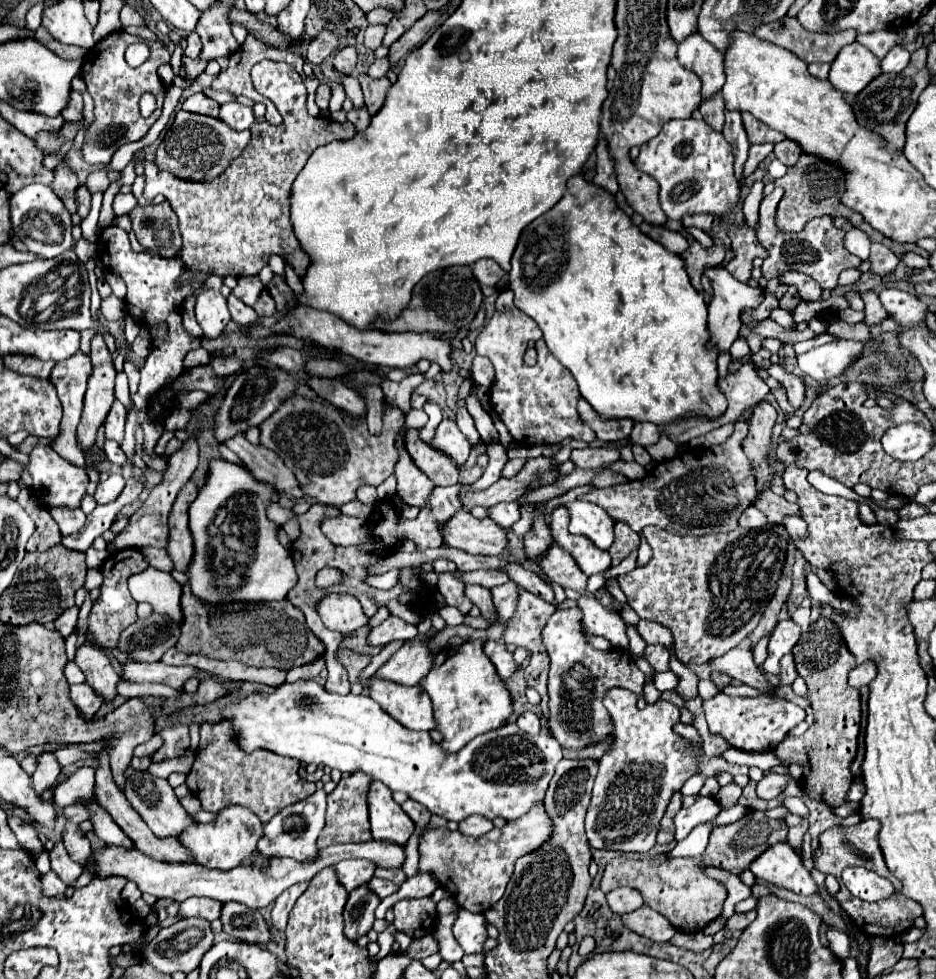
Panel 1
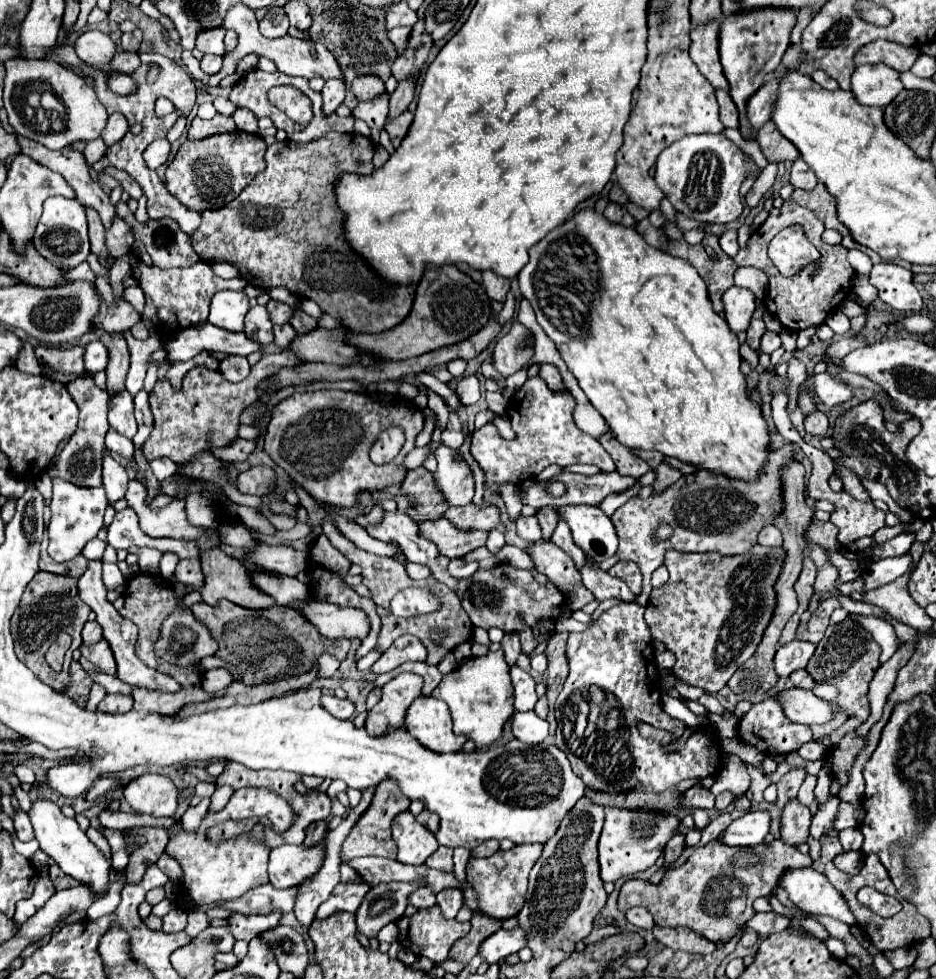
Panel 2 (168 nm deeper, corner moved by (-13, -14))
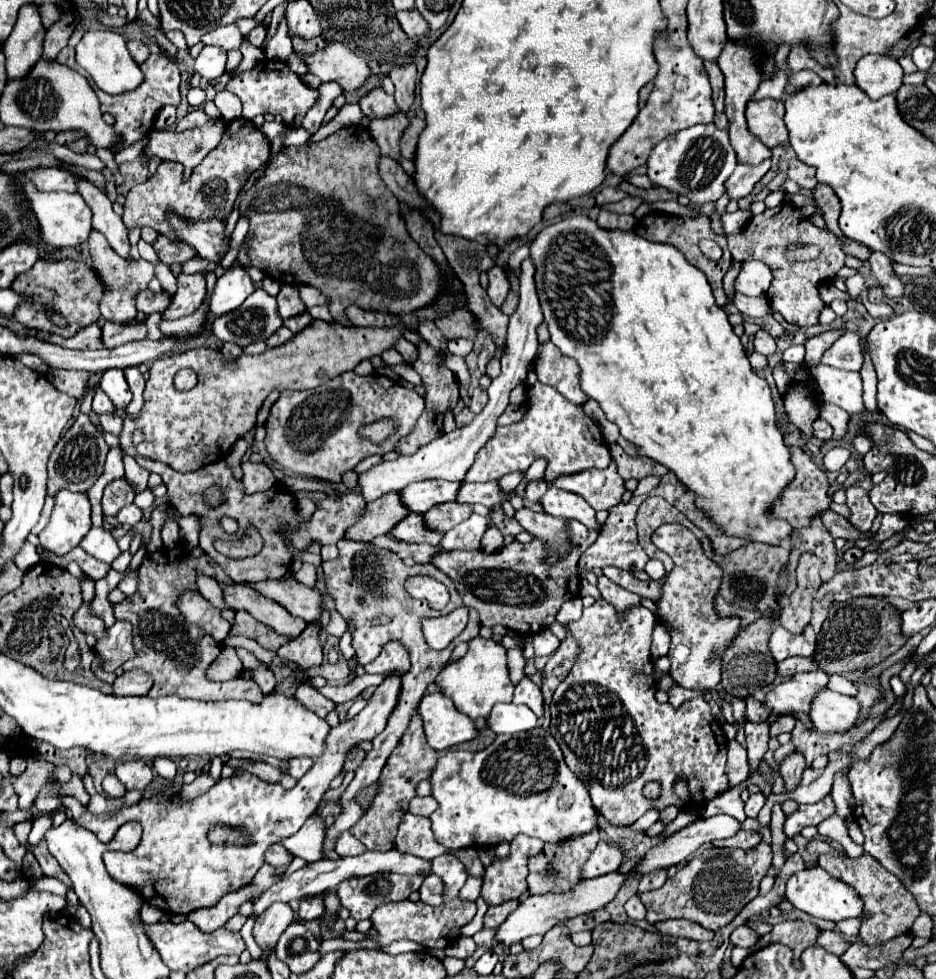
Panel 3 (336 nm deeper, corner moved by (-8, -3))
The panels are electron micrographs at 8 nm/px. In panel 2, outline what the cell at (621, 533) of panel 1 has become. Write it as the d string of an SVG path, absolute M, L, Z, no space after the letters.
M621 561L621 563L613 565L613 567L609 569L609 575L623 579L623 581L627 583L627 587L629 587L635 595L639 595L639 591L641 591L641 581L643 581L643 579L641 579L639 567L637 567L633 561Z

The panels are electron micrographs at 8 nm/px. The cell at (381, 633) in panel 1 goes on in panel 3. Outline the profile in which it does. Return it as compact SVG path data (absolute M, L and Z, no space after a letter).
M390 640L380 656L366 664L364 670L368 674L404 674L410 670L410 654L398 640Z

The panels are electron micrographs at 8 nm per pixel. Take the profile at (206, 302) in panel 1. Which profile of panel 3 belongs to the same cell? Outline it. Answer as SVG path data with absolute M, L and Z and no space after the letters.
M232 266L224 276L216 280L216 286L210 296L210 312L214 316L224 316L242 306L242 302L254 292L250 276L242 266Z

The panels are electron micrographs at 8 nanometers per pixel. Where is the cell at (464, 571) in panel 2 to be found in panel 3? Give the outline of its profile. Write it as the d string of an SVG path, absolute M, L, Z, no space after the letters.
M472 514L466 522L446 532L440 544L444 550L478 550L480 538L486 532L486 528L488 528L488 520L484 516Z

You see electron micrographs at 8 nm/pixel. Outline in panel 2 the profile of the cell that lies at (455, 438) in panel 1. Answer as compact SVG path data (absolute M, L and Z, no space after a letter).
M439 447L435 451L435 457L439 461L437 467L437 485L435 489L441 491L445 503L449 507L463 507L465 503L471 503L475 493L475 481L471 475L471 469L465 459L453 459L453 449Z

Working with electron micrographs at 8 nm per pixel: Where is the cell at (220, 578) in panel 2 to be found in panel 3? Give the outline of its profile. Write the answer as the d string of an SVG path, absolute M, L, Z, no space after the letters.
M248 582L224 586L224 602L232 610L244 610L244 612L252 614L256 620L274 628L278 634L288 634L292 638L296 638L308 624L302 618L294 618L278 602L264 598Z

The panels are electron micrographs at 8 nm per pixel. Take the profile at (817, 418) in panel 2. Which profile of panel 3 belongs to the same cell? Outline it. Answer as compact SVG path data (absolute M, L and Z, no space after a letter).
M816 418L814 424L812 424L812 428L814 428L814 436L816 436L818 440L828 440L828 438L832 438L832 426L830 426L826 420Z

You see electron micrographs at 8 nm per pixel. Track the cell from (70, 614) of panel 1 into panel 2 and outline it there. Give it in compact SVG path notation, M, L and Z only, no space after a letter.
M87 621L83 627L83 641L85 643L97 643L103 637L103 629L97 621Z

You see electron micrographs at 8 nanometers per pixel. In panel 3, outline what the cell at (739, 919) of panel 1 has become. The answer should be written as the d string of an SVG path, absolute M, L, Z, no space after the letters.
M742 924L742 926L738 926L738 928L732 932L730 940L732 940L736 946L740 946L740 948L750 948L750 946L758 940L758 934L756 934L756 930L750 928L748 924Z

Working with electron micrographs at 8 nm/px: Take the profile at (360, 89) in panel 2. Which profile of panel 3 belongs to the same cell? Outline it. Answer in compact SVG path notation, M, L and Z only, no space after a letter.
M382 86L370 90L366 96L362 96L360 98L360 108L370 118L374 118L374 116L392 116L398 110L398 106L394 102L394 96L386 94Z

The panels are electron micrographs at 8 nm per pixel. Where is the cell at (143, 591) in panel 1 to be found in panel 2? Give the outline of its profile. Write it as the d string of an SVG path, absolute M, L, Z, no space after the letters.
M163 553L159 567L161 567L161 577L163 577L165 581L171 579L171 575L173 575L177 563L179 563L179 557L177 557L175 553Z

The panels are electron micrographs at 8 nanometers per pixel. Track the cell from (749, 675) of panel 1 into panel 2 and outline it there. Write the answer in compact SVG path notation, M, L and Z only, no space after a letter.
M787 689L779 693L779 703L789 721L803 725L825 725L833 719L837 707L813 695L807 689Z

